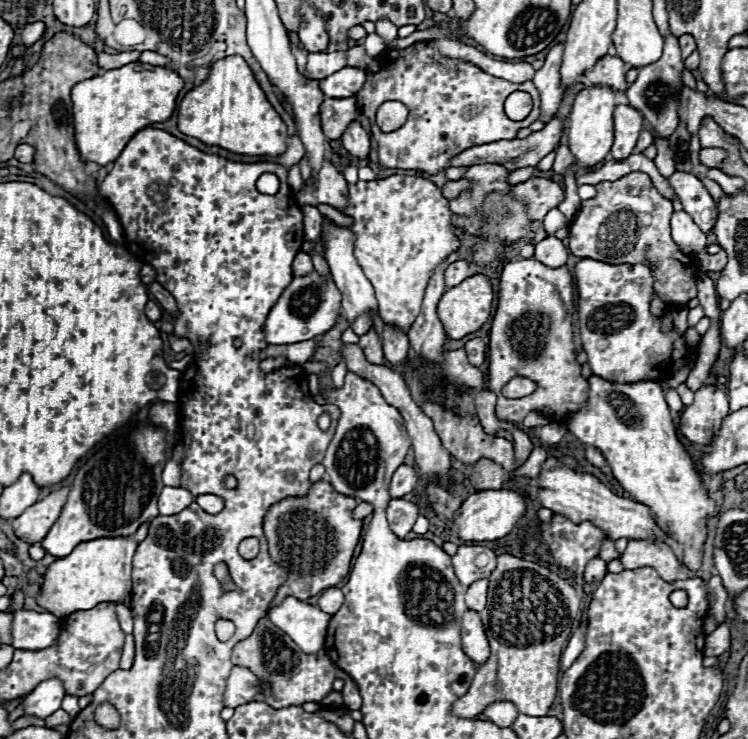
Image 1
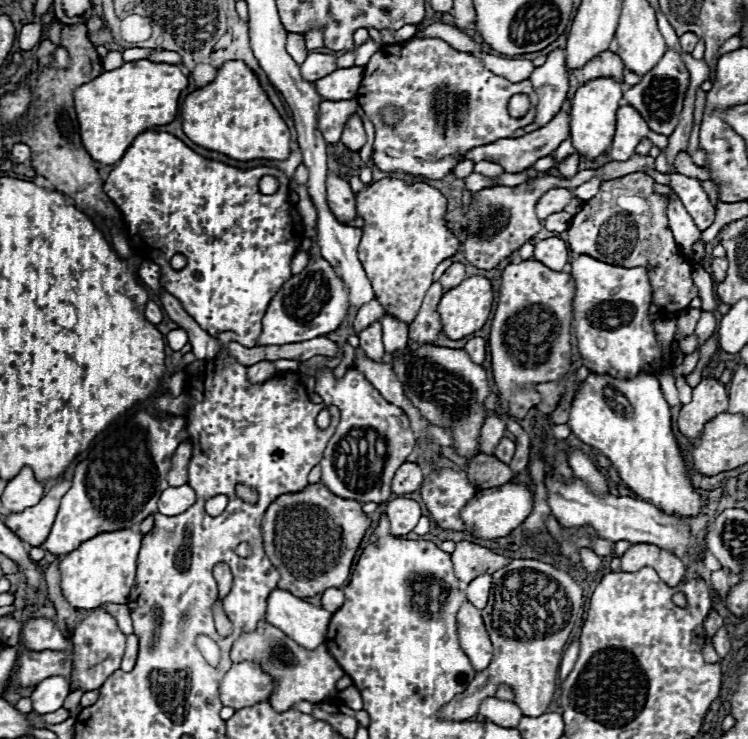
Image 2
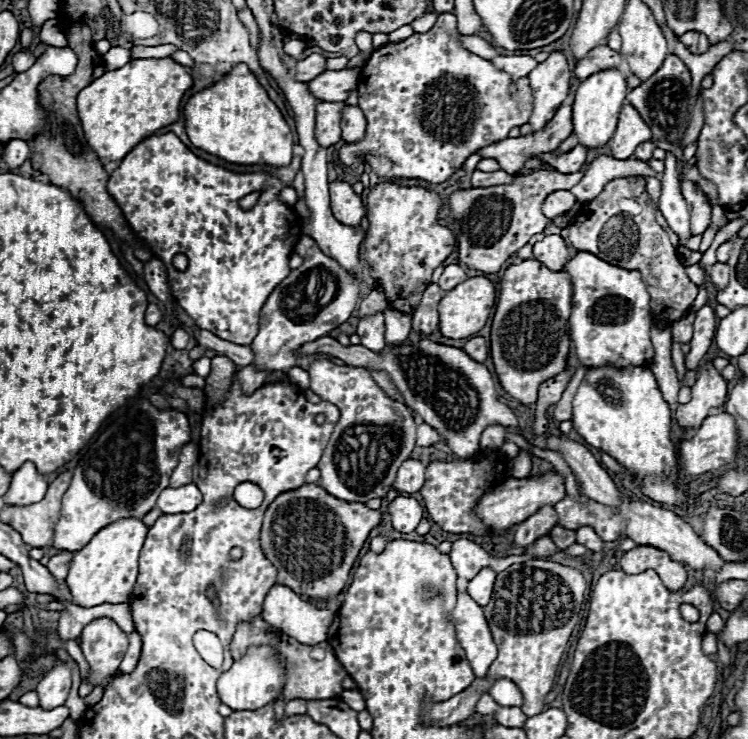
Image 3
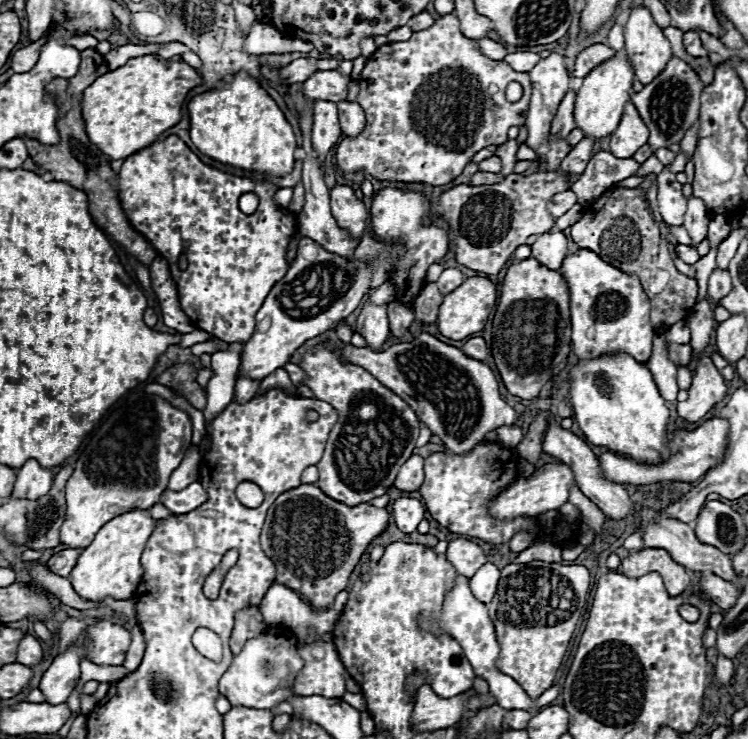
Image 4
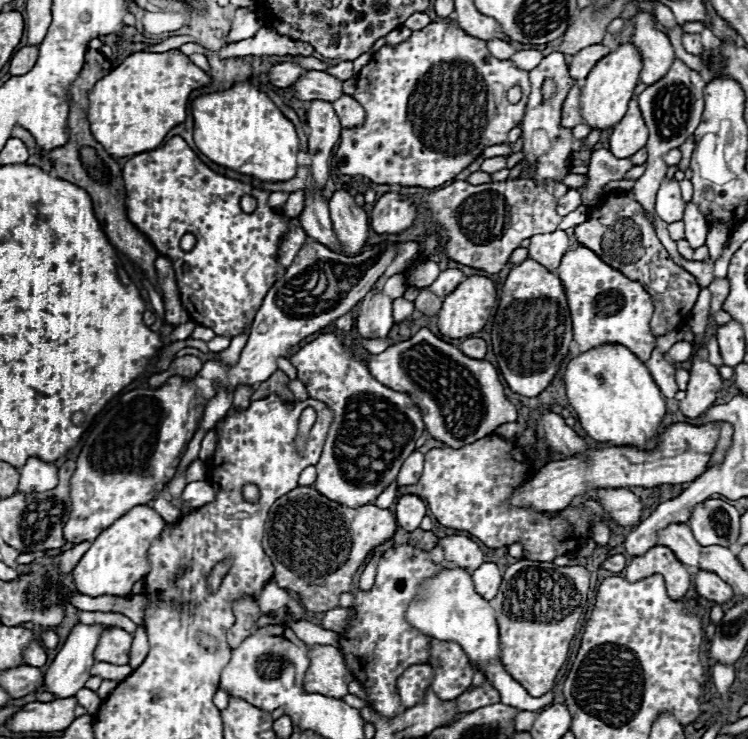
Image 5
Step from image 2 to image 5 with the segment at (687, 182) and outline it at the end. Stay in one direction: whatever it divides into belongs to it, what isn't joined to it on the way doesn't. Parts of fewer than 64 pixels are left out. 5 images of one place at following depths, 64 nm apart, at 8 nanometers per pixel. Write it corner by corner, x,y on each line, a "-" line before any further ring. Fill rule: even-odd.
594,150
592,160
586,172
586,182
580,188
582,204
590,206
590,202
604,192
604,186
612,180
622,180
624,174
634,168
630,160
618,160
610,150
-
694,202
686,204
686,212
684,212
684,220
686,224
686,240
690,242
692,248
700,248
706,242
706,234
708,234
708,222
704,220
700,208

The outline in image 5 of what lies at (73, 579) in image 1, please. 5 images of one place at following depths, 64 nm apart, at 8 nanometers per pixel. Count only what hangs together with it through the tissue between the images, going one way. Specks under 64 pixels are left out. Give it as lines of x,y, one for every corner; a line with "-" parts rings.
136,506
124,516
120,516
114,524
100,532
100,536
92,542
88,552
80,558
76,568
72,570
72,578
76,590
86,596
130,596
132,586
150,572
150,564
146,560
150,544
162,534
166,522
150,508
150,506

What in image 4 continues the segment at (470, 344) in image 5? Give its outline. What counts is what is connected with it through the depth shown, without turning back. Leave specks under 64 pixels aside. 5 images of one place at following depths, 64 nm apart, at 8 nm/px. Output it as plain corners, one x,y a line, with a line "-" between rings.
470,338
464,346
462,346
464,354
474,358
474,360
484,360
488,356
488,348
486,348
486,342
484,338

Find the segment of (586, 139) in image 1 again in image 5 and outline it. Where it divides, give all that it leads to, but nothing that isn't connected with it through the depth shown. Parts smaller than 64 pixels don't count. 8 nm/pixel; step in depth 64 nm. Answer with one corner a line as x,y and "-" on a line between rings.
620,44
614,52
604,56
588,74
586,84
582,86
580,94
580,116
582,122
588,124
592,130
608,130
622,120
628,102
634,94
634,86
638,84
638,74
642,70
640,54
632,44

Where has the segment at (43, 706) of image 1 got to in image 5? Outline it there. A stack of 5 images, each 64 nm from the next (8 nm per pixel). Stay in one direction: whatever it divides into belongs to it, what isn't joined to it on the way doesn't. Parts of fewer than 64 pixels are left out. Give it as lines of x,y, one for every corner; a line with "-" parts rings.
76,624
70,632
62,650
44,674
44,690
54,694
56,700
70,698
84,688
90,678
88,668
94,664
94,648
102,630
102,624

